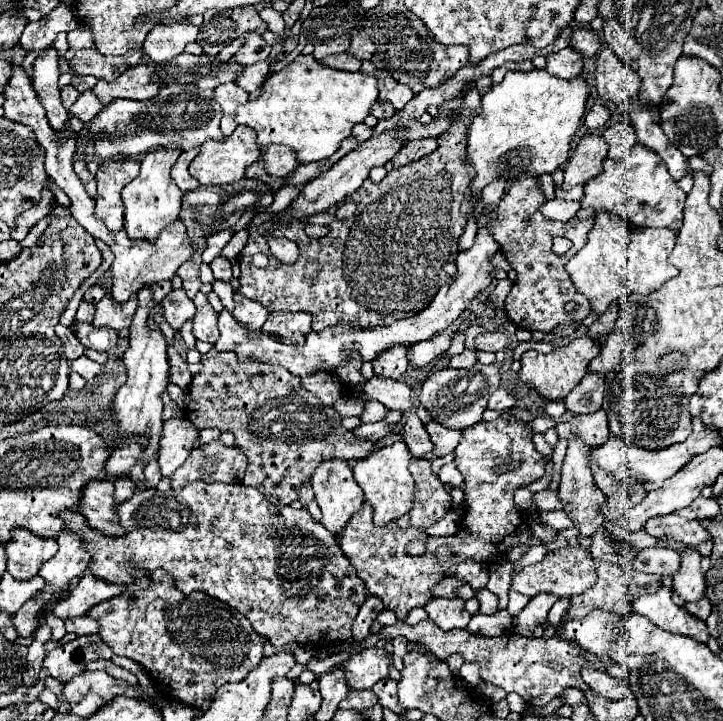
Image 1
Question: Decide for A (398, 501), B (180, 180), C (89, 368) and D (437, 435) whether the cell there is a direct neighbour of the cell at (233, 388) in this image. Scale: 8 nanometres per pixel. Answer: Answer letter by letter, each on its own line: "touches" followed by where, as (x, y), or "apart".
A: touches (362, 458)
B: apart
C: apart
D: apart

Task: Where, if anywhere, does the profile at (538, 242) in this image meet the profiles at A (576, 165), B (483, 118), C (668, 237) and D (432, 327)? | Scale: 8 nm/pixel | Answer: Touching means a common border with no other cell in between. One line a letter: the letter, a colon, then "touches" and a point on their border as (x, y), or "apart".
A: apart
B: touches (523, 174)
C: touches (570, 275)
D: touches (490, 231)

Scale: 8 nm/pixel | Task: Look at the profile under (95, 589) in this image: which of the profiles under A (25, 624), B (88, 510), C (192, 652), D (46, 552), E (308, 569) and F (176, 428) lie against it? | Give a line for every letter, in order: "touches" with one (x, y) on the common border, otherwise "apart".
A: apart
B: apart
C: touches (103, 600)
D: apart
E: touches (104, 580)
F: apart

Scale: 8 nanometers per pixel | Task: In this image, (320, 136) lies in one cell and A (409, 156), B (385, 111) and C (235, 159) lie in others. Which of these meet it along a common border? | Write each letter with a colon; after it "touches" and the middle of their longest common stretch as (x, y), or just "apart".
A: apart
B: touches (372, 105)
C: touches (253, 131)

